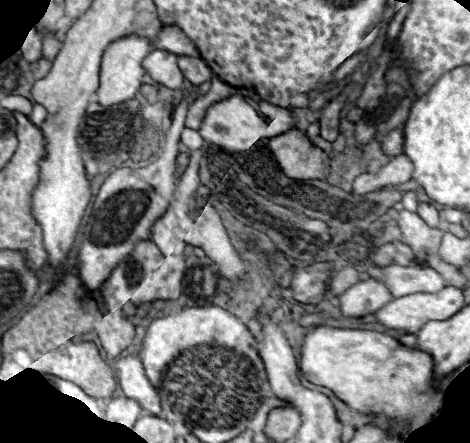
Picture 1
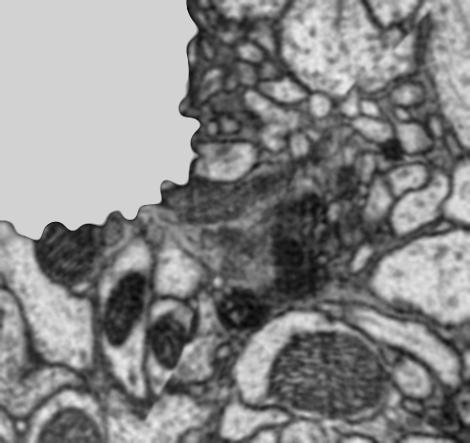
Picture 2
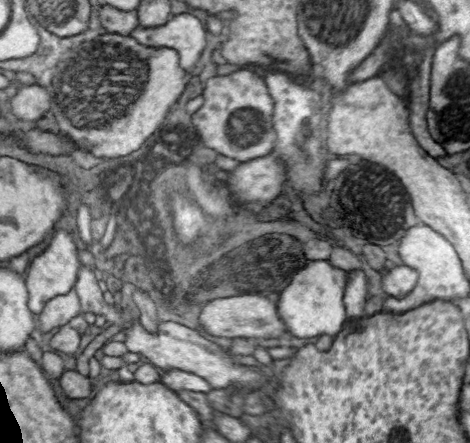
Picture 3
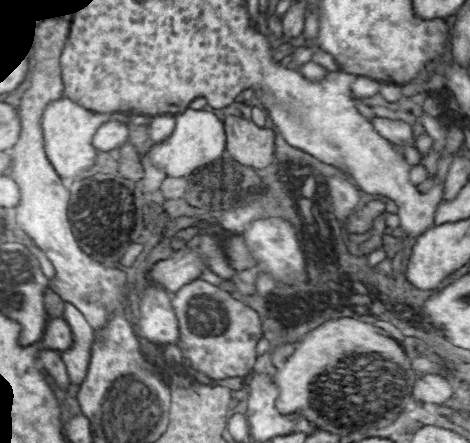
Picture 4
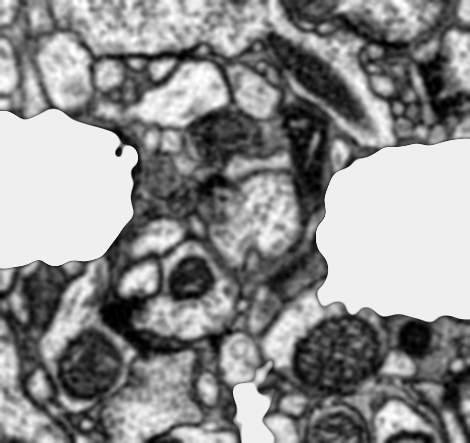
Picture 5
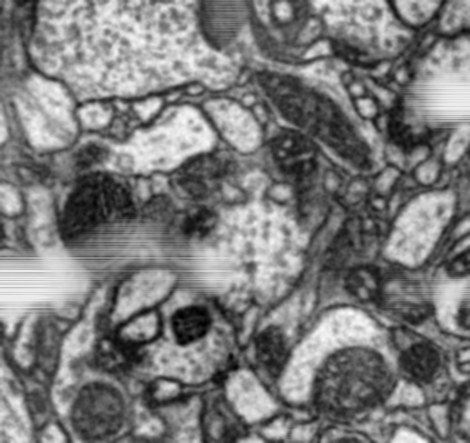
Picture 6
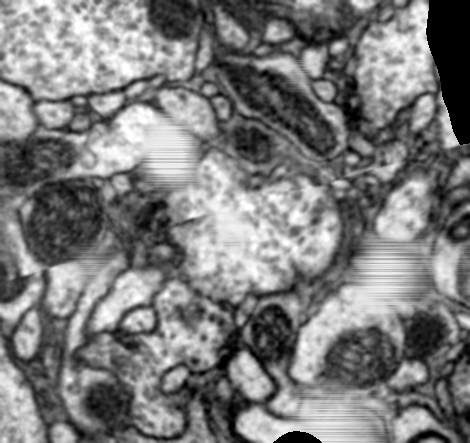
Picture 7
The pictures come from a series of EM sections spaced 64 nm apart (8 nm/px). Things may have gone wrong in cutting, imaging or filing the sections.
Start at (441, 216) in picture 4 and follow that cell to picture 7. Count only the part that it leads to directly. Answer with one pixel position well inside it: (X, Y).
(425, 110)

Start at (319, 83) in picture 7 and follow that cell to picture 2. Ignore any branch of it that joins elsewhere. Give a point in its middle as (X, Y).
(378, 132)

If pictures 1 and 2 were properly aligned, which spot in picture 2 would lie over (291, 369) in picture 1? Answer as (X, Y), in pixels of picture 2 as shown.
(374, 314)

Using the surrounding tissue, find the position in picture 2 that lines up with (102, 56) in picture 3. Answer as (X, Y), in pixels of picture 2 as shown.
(327, 401)

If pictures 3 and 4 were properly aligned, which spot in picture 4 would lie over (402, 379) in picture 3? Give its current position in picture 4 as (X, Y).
(127, 49)

